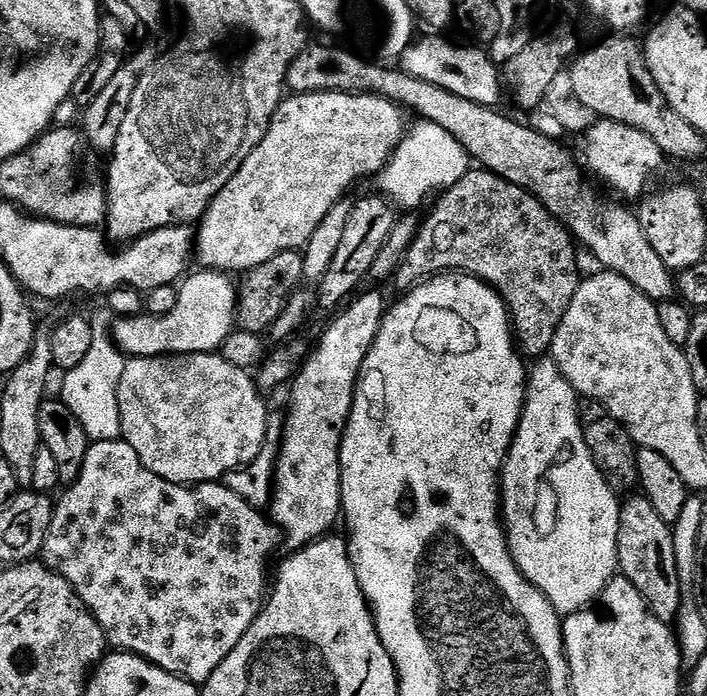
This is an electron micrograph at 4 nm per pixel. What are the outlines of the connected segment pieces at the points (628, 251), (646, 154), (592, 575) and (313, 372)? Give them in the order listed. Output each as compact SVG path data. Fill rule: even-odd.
M316 42L309 43L308 47L302 50L302 54L298 54L298 58L294 58L288 71L286 88L292 94L351 92L353 96L381 96L387 100L393 100L394 103L400 105L401 109L407 110L409 113L411 113L410 111L417 112L420 115L417 117L421 121L434 126L442 126L442 130L446 130L446 134L454 134L454 138L458 138L458 142L467 150L469 157L479 167L487 168L488 171L501 176L506 182L524 188L530 195L538 197L548 207L549 214L555 216L581 245L584 243L596 255L601 269L626 278L626 282L630 282L640 293L649 296L654 302L673 299L673 269L668 268L666 262L662 262L662 258L658 258L654 246L650 246L650 238L646 238L639 215L633 209L631 212L628 208L615 208L614 205L607 204L588 185L589 177L586 175L585 169L578 163L577 157L575 160L558 141L551 140L550 137L543 136L542 133L535 132L534 129L527 128L526 125L519 124L518 121L511 120L508 116L503 116L496 108L487 108L478 102L458 98L458 94L450 94L450 90L442 90L442 86L422 82L422 78L414 78L399 67L380 68L371 59L363 60L362 57L355 56L352 52L343 52L340 48L327 48L326 45L316 44Z
M599 119L593 128L583 133L582 140L584 140L584 160L582 156L583 167L587 169L593 177L596 175L602 183L609 184L612 188L617 188L624 196L643 197L646 192L644 187L651 182L652 176L659 174L660 167L666 164L664 152L658 150L658 142L654 142L654 138L650 138L646 134L642 134L638 130L634 130L625 124L616 124L612 120Z
M551 358L541 359L537 364L540 365L533 367L528 377L524 413L500 477L502 519L508 534L508 549L518 570L552 603L556 612L571 614L595 605L605 586L617 575L622 504L606 478L602 478L586 446L584 425L580 423L582 404L577 392Z
M363 292L321 334L320 345L313 352L311 349L290 388L292 409L287 409L284 421L270 516L292 550L323 540L342 516L340 443L344 441L344 427L352 413L360 371L366 362L366 354L370 354L370 346L374 346L374 338L378 338L386 311L382 293Z

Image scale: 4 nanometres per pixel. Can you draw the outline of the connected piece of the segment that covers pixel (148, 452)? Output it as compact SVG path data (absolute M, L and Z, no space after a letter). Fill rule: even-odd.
M186 352L175 356L138 356L127 361L118 386L120 435L134 446L138 458L142 458L142 466L166 482L189 486L220 482L228 473L249 464L258 450L262 450L270 411L263 399L257 381L238 366L230 366L223 354Z

